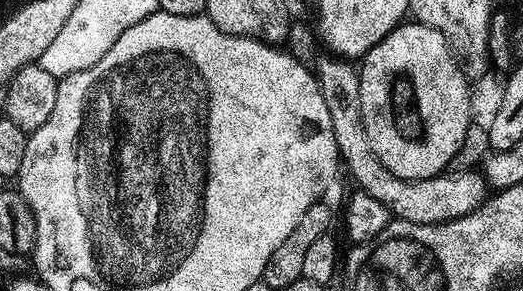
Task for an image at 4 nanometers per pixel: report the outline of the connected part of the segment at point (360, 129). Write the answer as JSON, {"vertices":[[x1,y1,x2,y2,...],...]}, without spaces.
{"vertices":[[338,55,320,56,313,65,313,72,319,80,321,87,321,95,325,95,325,107,329,107,329,115,333,119,333,135,337,139,337,147,339,148,339,156,342,164,351,171,351,177,356,181,358,188,362,192,373,195,373,199,377,199,377,203,385,203,385,207,391,213,392,218,400,221,408,221,409,223,421,223,422,225,436,225,442,221,452,221,458,217,463,217,467,213,472,213,474,209,479,208,485,200,485,181,478,172,452,172,444,171,437,177,429,179,421,179,420,181,406,181,397,175,393,175,393,171,389,171,389,167,385,167,385,163,381,163,381,159,377,159,377,155,371,150,371,144,367,138,367,132,363,126,363,116,361,115,361,87,359,86,359,70,350,60,344,59]]}

